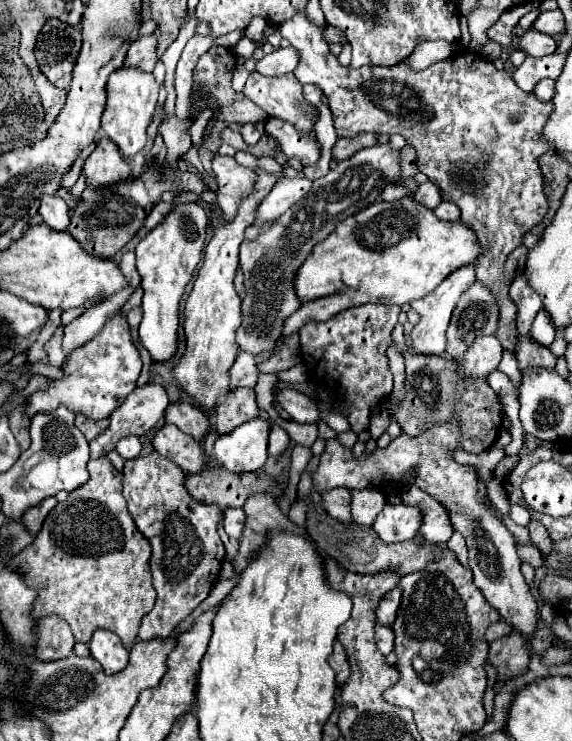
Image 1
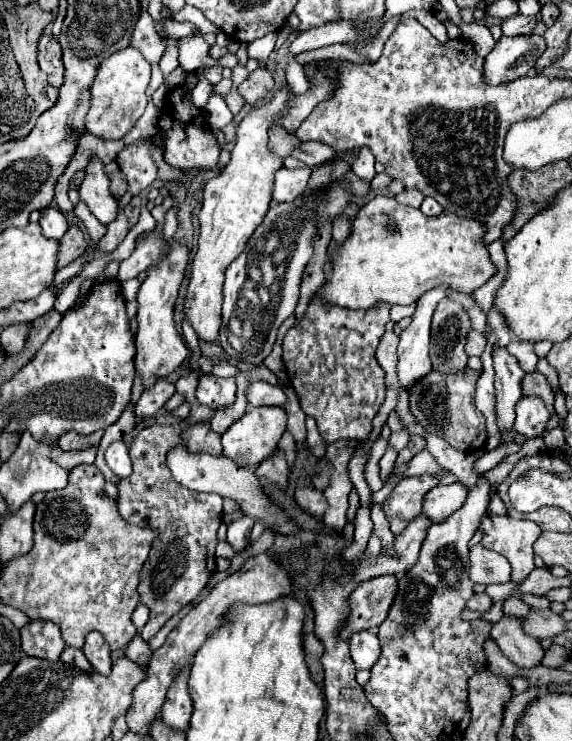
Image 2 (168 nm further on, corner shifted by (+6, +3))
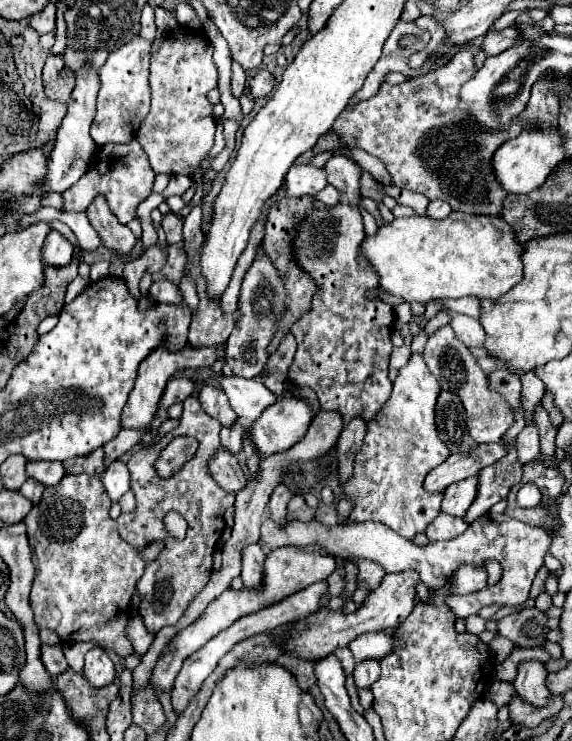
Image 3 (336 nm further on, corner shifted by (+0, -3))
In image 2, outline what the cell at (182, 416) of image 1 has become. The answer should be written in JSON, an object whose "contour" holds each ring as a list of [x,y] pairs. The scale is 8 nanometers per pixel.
{"contour":[[[199,422],[189,426],[183,432],[183,438],[187,442],[187,450],[191,454],[197,452],[207,452],[211,456],[223,456],[223,448],[221,448],[221,434],[215,434],[209,426],[209,422]]]}

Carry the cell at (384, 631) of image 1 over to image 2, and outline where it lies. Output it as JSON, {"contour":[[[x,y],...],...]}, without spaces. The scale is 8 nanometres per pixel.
{"contour":[[[369,630],[357,632],[349,638],[349,650],[351,650],[351,658],[355,662],[355,668],[369,670],[381,654],[379,638],[377,638],[377,634],[373,634]]]}

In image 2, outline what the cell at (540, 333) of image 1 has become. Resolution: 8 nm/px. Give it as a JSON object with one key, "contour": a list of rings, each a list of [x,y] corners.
{"contour":[[[515,340],[515,342],[507,344],[507,350],[517,358],[519,366],[525,370],[525,374],[535,372],[535,364],[537,364],[539,358],[533,352],[533,342],[519,342],[519,340]]]}

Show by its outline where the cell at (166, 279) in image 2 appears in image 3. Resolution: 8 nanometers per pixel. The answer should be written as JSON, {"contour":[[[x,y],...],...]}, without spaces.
{"contour":[[[165,346],[155,348],[141,364],[139,364],[139,374],[137,374],[137,382],[135,388],[129,396],[129,402],[123,408],[123,416],[121,416],[121,426],[123,428],[147,428],[149,422],[155,418],[157,414],[157,402],[165,390],[165,384],[169,382],[171,376],[175,376],[177,372],[185,370],[185,368],[203,368],[203,366],[211,366],[217,358],[221,356],[219,346],[211,346],[209,352],[197,352],[197,348],[181,348],[179,352],[171,352]]]}

